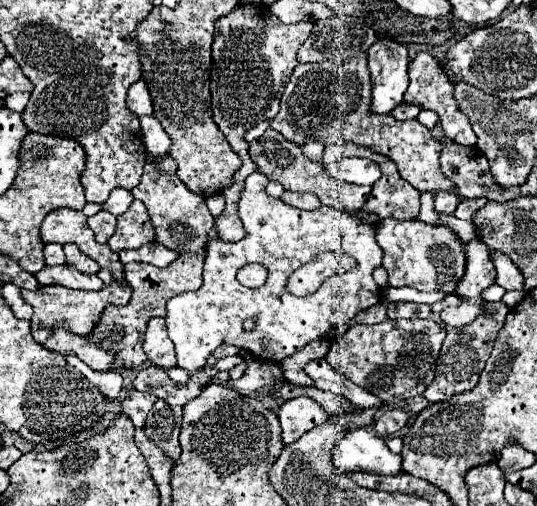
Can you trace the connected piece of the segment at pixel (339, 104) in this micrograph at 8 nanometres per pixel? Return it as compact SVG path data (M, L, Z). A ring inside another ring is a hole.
M357 54L357 58L349 58L339 64L333 60L325 60L321 64L299 64L281 96L281 110L271 120L271 128L281 132L297 146L303 146L307 140L319 140L323 144L355 142L367 146L373 152L389 156L397 164L401 178L419 192L455 192L455 186L441 174L441 144L435 142L429 128L421 126L417 120L397 122L391 112L373 114L369 110L369 102L371 74L367 68L367 54Z

